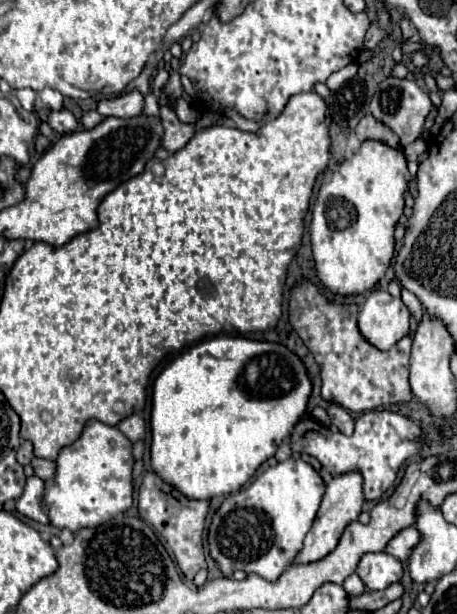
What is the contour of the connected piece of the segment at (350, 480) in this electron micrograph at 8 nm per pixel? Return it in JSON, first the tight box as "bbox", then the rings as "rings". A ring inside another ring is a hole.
{"bbox":[293,472,365,564],"rings":[[[347,472],[347,474],[333,476],[333,480],[327,484],[327,492],[323,496],[323,502],[321,502],[321,508],[319,508],[317,518],[313,522],[313,528],[309,530],[309,534],[305,538],[305,544],[303,544],[303,550],[297,554],[293,564],[309,564],[309,562],[321,560],[331,550],[335,550],[343,530],[353,520],[357,520],[357,516],[361,514],[363,502],[365,502],[365,496],[363,496],[363,476],[359,472]]]}

